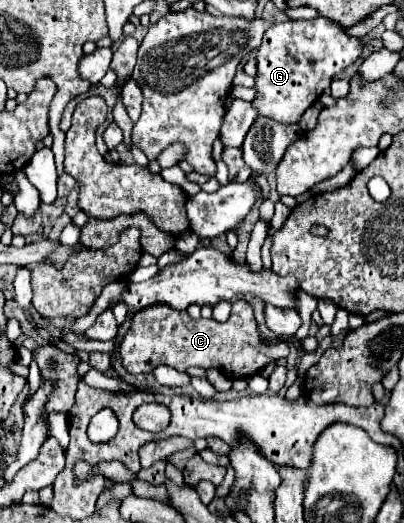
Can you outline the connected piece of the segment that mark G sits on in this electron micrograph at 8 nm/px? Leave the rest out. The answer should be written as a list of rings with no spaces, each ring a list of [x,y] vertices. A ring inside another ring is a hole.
[[[323,16],[313,20],[287,20],[271,26],[257,50],[257,98],[253,106],[261,116],[275,118],[283,124],[297,124],[303,112],[329,88],[331,78],[351,66],[361,50],[363,44],[359,38],[349,38],[337,22]]]

